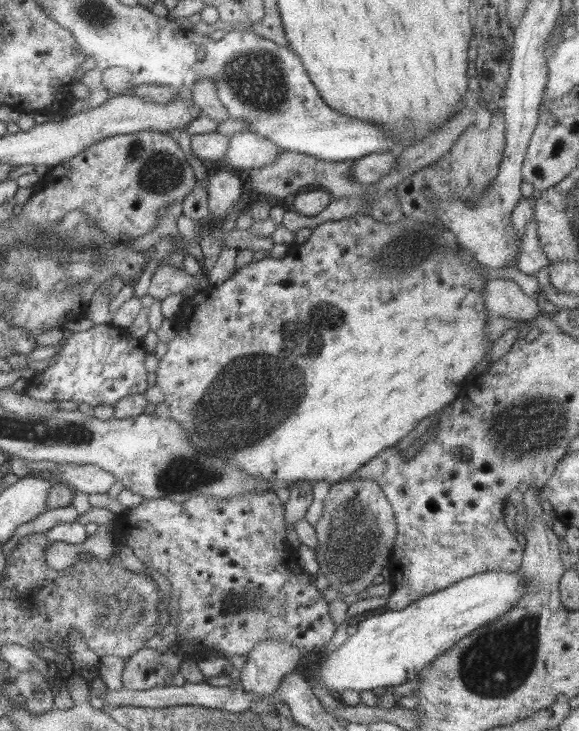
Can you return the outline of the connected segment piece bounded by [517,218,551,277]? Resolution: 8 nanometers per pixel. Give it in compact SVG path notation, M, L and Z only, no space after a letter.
M535 218L527 223L528 226L521 243L521 252L518 256L517 267L524 274L537 277L540 269L546 271L551 262L540 246Z

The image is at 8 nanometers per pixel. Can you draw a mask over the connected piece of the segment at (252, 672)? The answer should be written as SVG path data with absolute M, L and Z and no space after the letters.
M266 637L257 641L246 657L245 665L240 670L240 686L264 699L274 696L283 678L296 669L302 652L282 639Z

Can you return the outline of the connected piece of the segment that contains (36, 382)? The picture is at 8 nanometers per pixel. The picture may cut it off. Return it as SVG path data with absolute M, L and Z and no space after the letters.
M113 324L94 325L90 330L76 332L63 342L55 355L55 361L45 370L37 371L27 379L27 386L23 393L38 401L72 401L74 403L86 403L96 409L98 405L116 405L129 395L143 394L148 389L146 381L146 367L144 360L150 351L146 348L143 339L130 336L129 330Z

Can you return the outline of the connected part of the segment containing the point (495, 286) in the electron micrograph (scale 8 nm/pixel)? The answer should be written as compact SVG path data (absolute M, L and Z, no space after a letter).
M486 280L482 296L490 316L510 318L524 323L545 315L544 311L540 310L537 298L524 294L521 287L511 280Z

